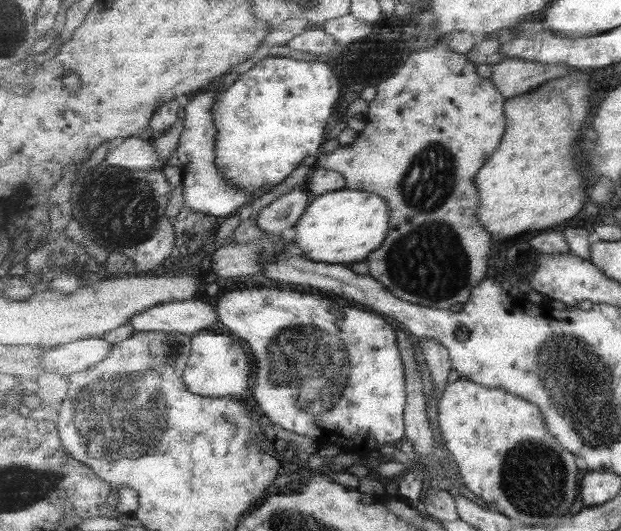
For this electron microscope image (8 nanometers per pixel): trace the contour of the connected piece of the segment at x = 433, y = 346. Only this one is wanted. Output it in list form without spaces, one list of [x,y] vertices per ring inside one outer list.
[[[425,338],[420,346],[424,349],[426,363],[430,369],[433,382],[439,384],[441,395],[443,395],[450,384],[449,376],[454,370],[451,351],[445,344],[441,344],[433,338]]]

